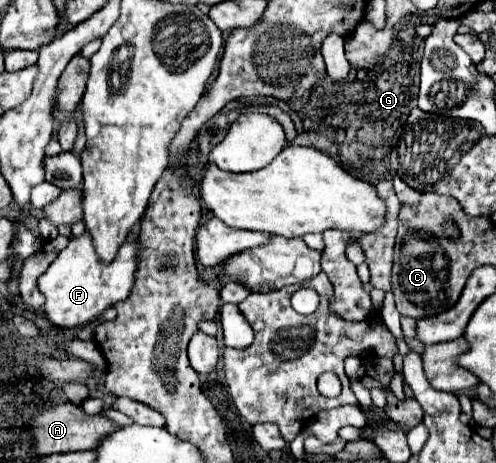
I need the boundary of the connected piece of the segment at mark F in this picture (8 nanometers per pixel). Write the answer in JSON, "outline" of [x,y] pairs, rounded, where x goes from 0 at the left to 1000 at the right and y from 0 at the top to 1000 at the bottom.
{"outline":[[[177,503],[145,516],[133,538],[109,559],[109,568],[93,581],[89,594],[77,598],[77,624],[93,641],[85,663],[89,685],[121,706],[121,711],[161,711],[173,698],[190,693],[234,650],[258,641],[270,611],[274,577],[274,525],[254,521],[234,559],[222,572],[202,572],[185,533],[185,516]]]}

